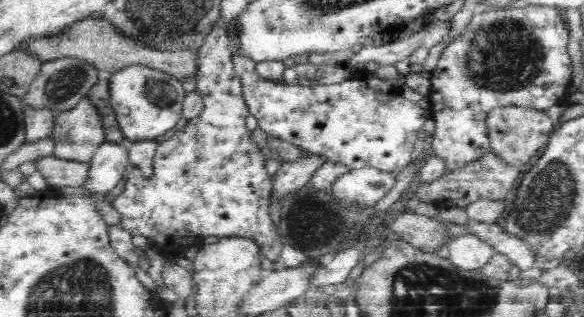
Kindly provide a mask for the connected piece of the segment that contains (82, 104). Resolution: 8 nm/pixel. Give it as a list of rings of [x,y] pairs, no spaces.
[[[87,94],[66,110],[58,111],[51,122],[51,129],[44,137],[52,142],[52,154],[58,158],[75,161],[90,161],[93,154],[105,142],[105,126],[96,103]]]

